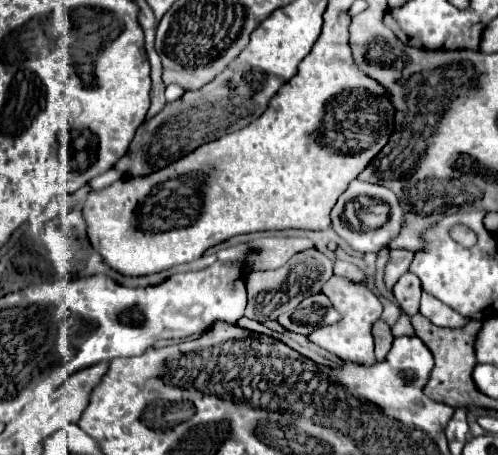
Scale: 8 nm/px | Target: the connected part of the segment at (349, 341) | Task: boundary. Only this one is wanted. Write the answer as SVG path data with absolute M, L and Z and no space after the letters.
M332 275L332 279L322 287L322 291L330 297L332 305L338 309L342 319L334 325L326 325L326 327L316 329L314 333L310 333L310 339L316 345L338 355L342 361L374 363L374 339L372 339L370 329L372 329L372 323L382 313L382 305L378 301L378 297L370 289L366 289L362 283L356 283L346 277L338 277L338 275Z

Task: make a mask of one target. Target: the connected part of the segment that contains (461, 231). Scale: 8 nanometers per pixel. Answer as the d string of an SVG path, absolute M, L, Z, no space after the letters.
M456 225L450 231L450 236L464 247L472 247L477 243L476 234L464 225Z

